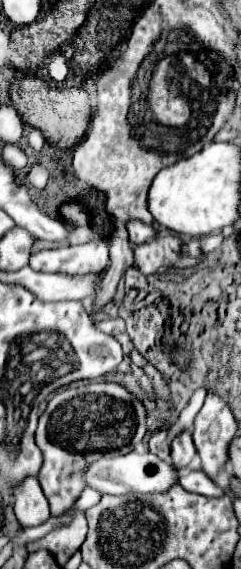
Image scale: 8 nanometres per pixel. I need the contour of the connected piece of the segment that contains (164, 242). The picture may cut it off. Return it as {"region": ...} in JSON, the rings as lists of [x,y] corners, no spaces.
{"region":[[[159,236],[153,242],[141,244],[135,248],[135,268],[143,270],[145,274],[153,274],[161,264],[173,264],[175,268],[195,266],[203,258],[185,258],[179,256],[179,246],[183,242],[173,236]]]}

